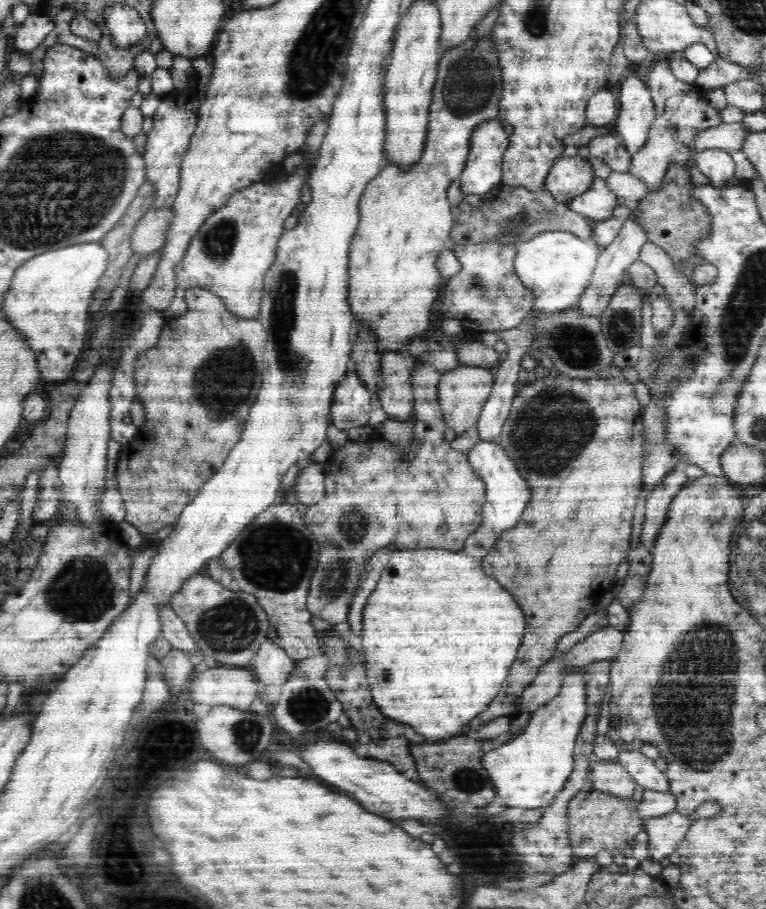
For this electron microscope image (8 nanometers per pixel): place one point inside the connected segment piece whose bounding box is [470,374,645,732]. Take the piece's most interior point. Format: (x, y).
(578, 443)

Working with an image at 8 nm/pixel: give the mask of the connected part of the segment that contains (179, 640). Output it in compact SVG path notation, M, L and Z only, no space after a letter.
M164 605L159 610L159 622L161 622L161 636L166 638L173 648L186 653L200 653L202 651L194 644L194 639L187 631L183 620L173 611L171 605Z

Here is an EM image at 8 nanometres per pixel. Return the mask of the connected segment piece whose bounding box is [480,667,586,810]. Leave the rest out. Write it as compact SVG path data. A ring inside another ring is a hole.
M572 667L562 679L560 692L552 700L531 713L531 719L521 735L516 735L506 744L486 752L482 756L482 767L495 786L497 795L507 808L543 809L550 804L558 792L565 788L574 766L574 746L586 718L586 679L582 669Z

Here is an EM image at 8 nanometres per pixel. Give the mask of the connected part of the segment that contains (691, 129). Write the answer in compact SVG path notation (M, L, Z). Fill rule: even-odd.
M696 87L692 89L690 94L674 94L666 100L664 113L654 119L644 146L631 154L632 164L628 168L628 173L646 183L648 195L660 190L671 165L684 165L692 161L696 134L714 128L722 122L721 112L712 108Z

